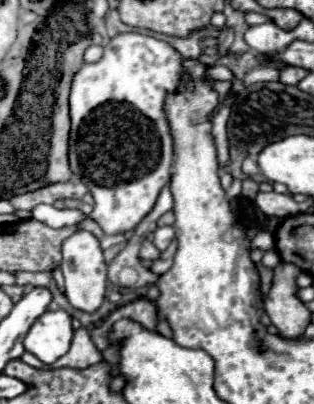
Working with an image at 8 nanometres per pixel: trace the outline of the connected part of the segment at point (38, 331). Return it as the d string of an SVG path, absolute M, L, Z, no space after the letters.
M63 309L45 311L29 329L23 345L45 365L55 363L69 351L73 339L71 315Z

